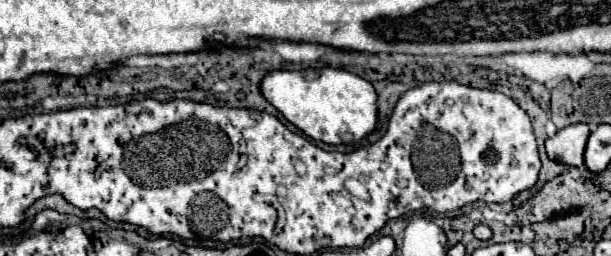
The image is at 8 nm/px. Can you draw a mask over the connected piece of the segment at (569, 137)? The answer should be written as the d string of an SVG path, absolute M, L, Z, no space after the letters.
M584 123L568 125L560 129L554 137L546 139L546 153L552 161L582 167L584 165L584 147L590 137L590 127Z

